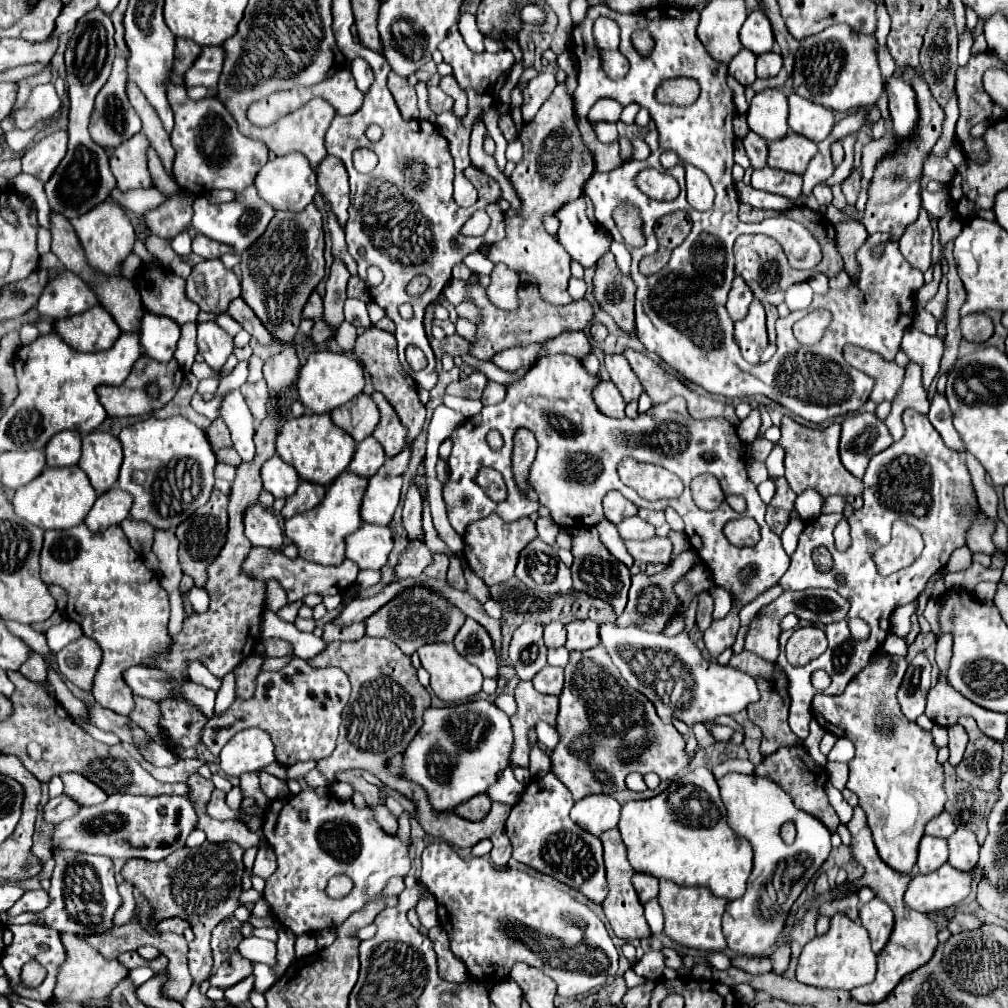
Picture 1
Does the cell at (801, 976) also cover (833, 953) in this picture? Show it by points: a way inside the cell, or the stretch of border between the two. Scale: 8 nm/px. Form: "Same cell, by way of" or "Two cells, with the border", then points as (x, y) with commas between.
Same cell, by way of (820, 966)

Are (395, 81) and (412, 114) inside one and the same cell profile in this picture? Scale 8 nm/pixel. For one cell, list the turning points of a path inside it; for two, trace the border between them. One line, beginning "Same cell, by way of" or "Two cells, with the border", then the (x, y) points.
Same cell, by way of (402, 98)

